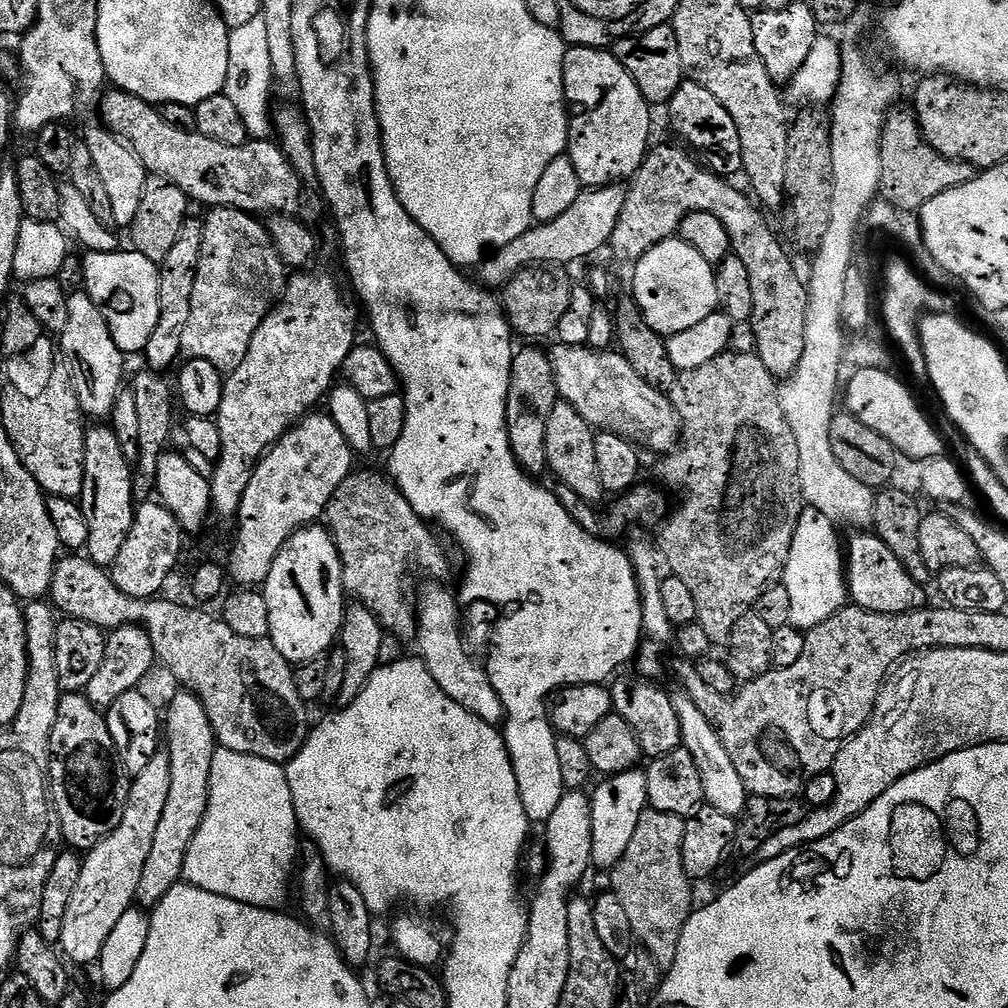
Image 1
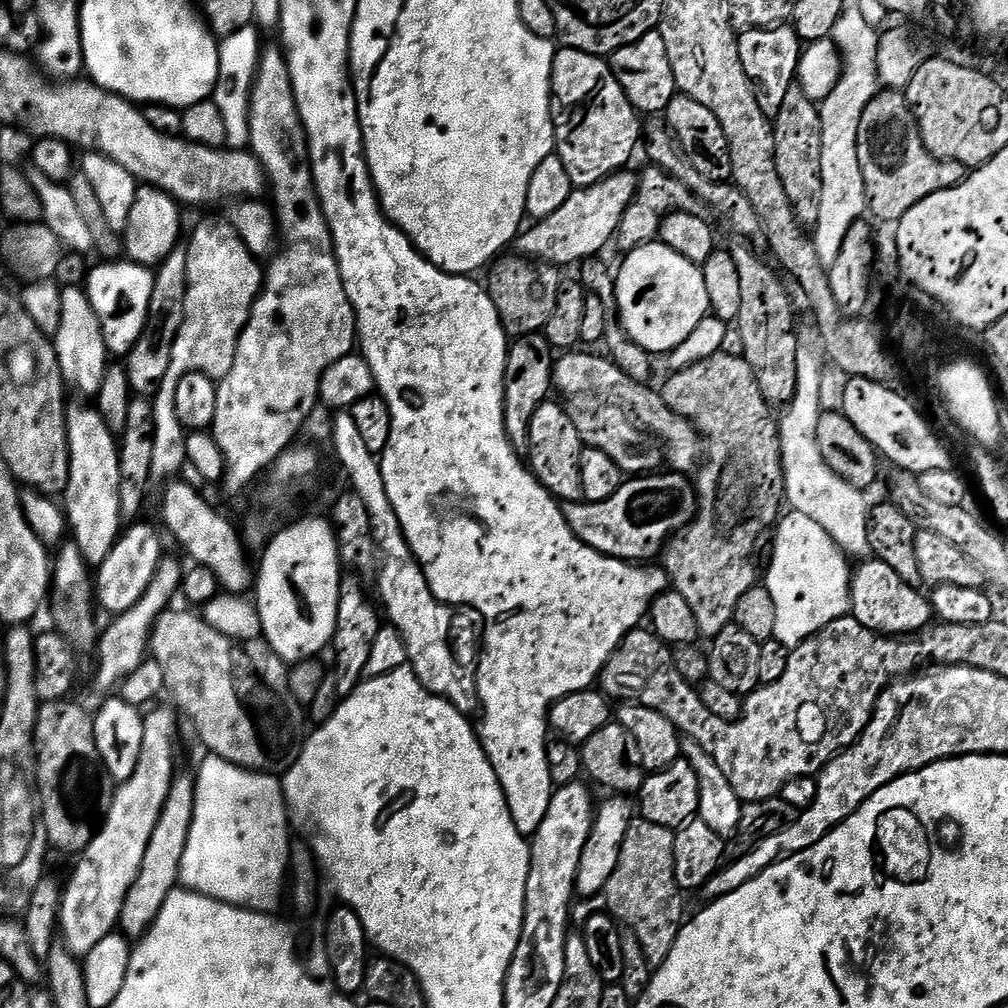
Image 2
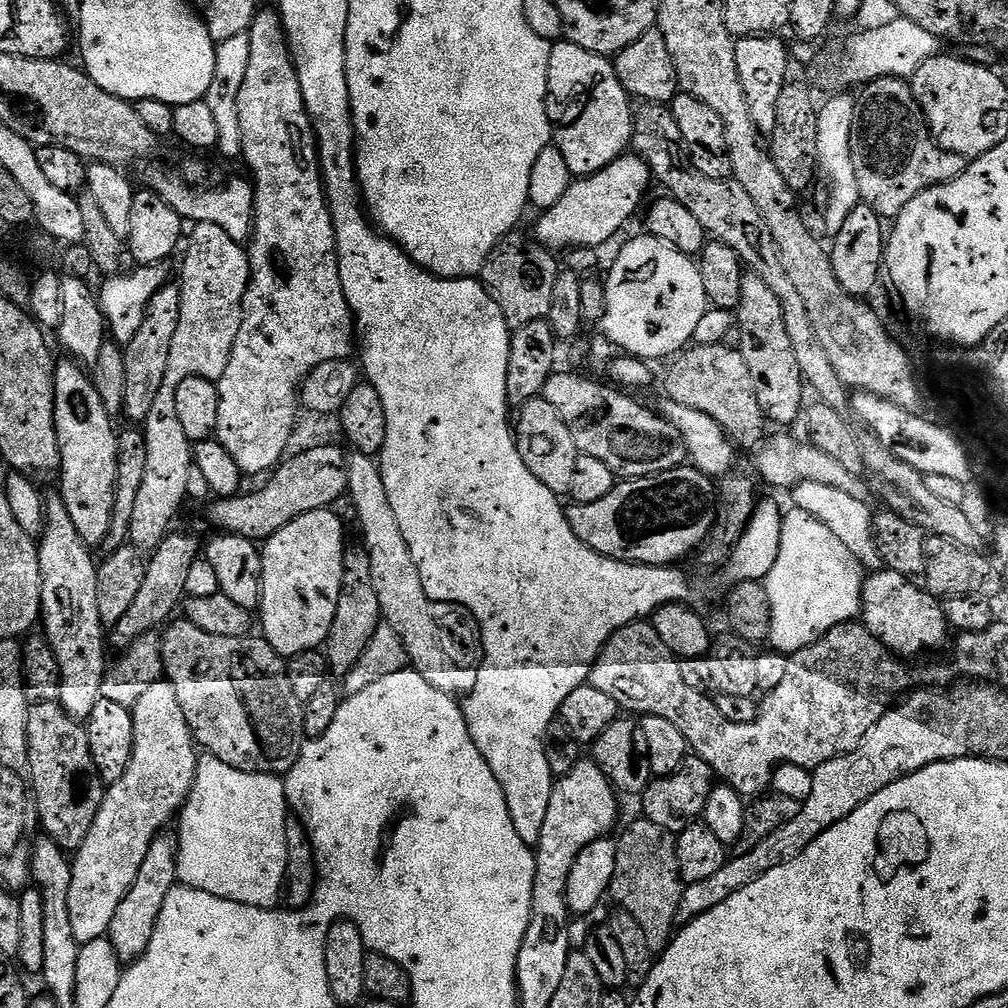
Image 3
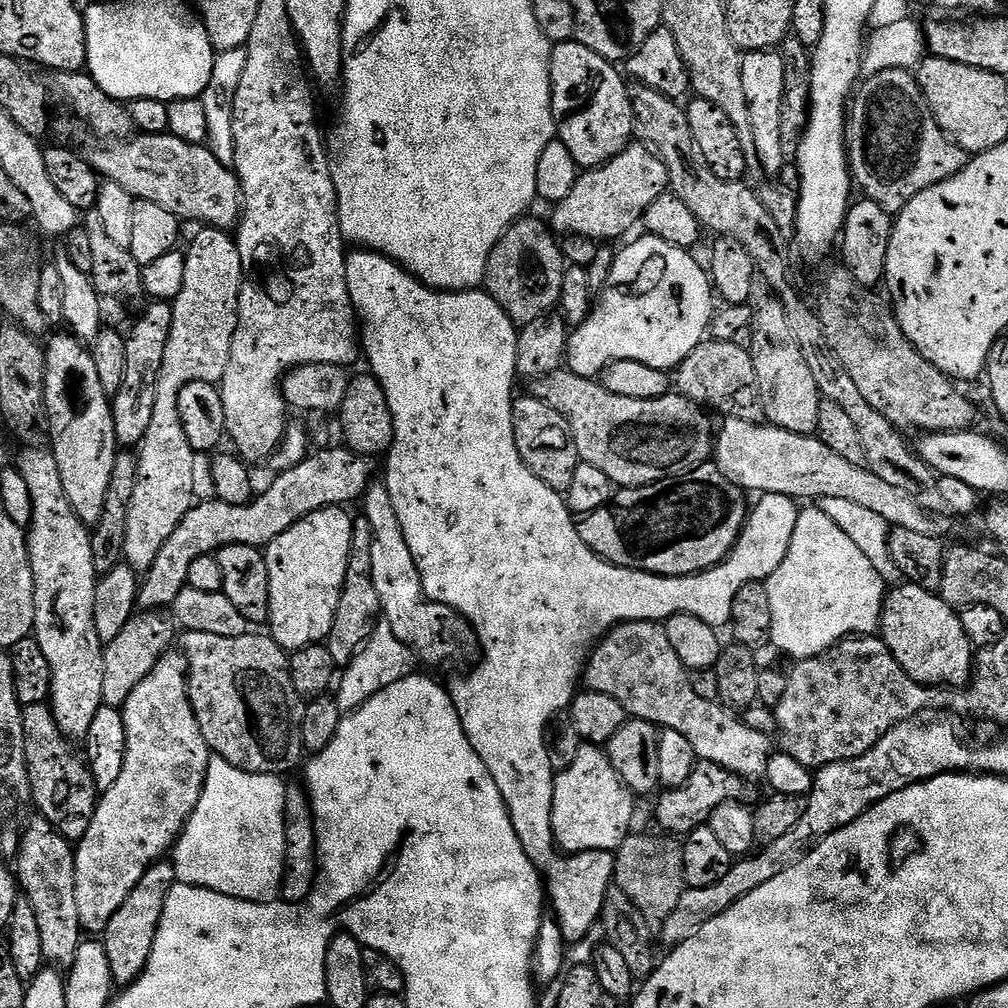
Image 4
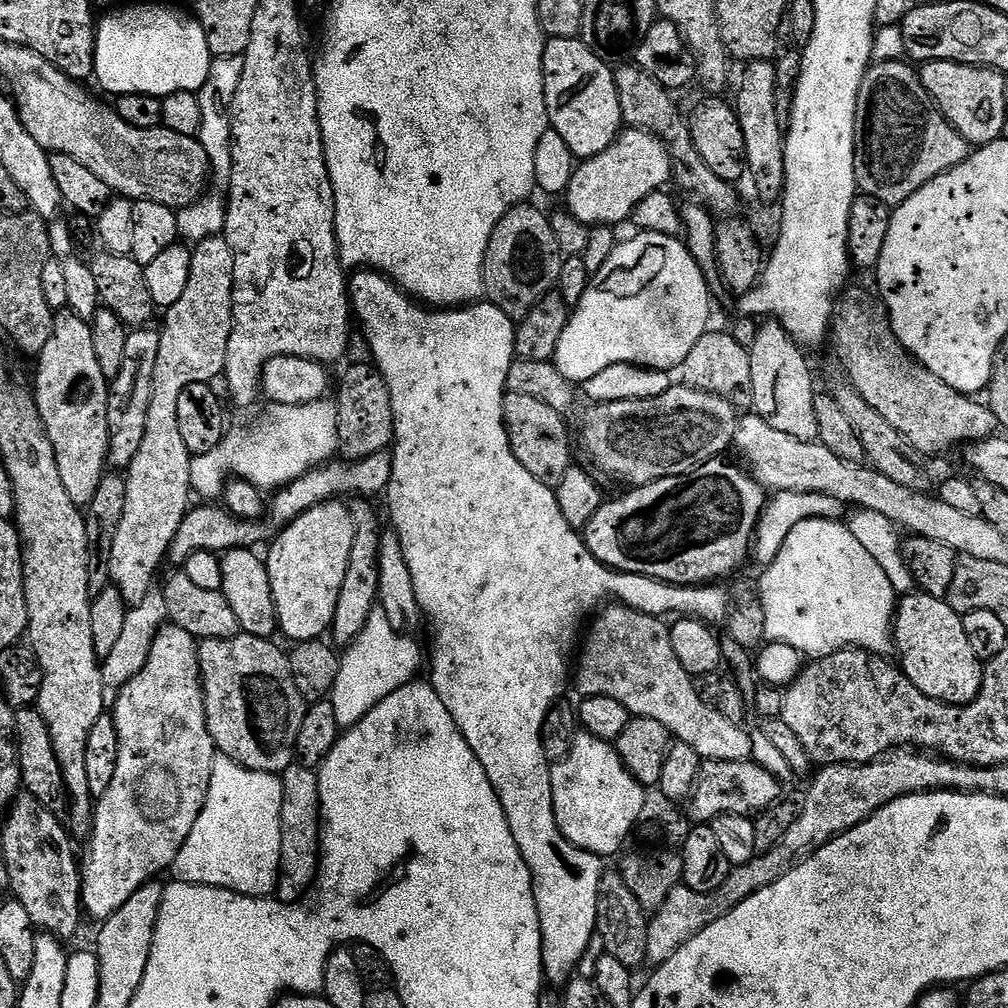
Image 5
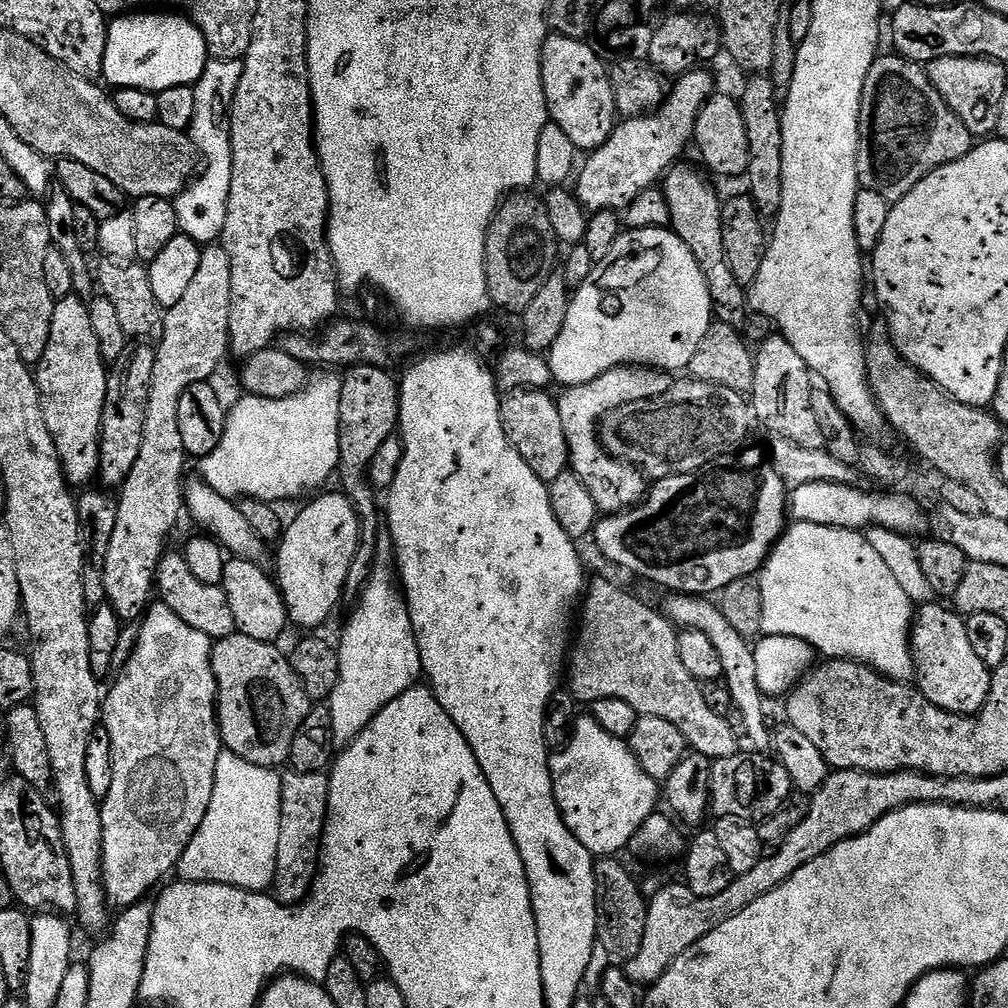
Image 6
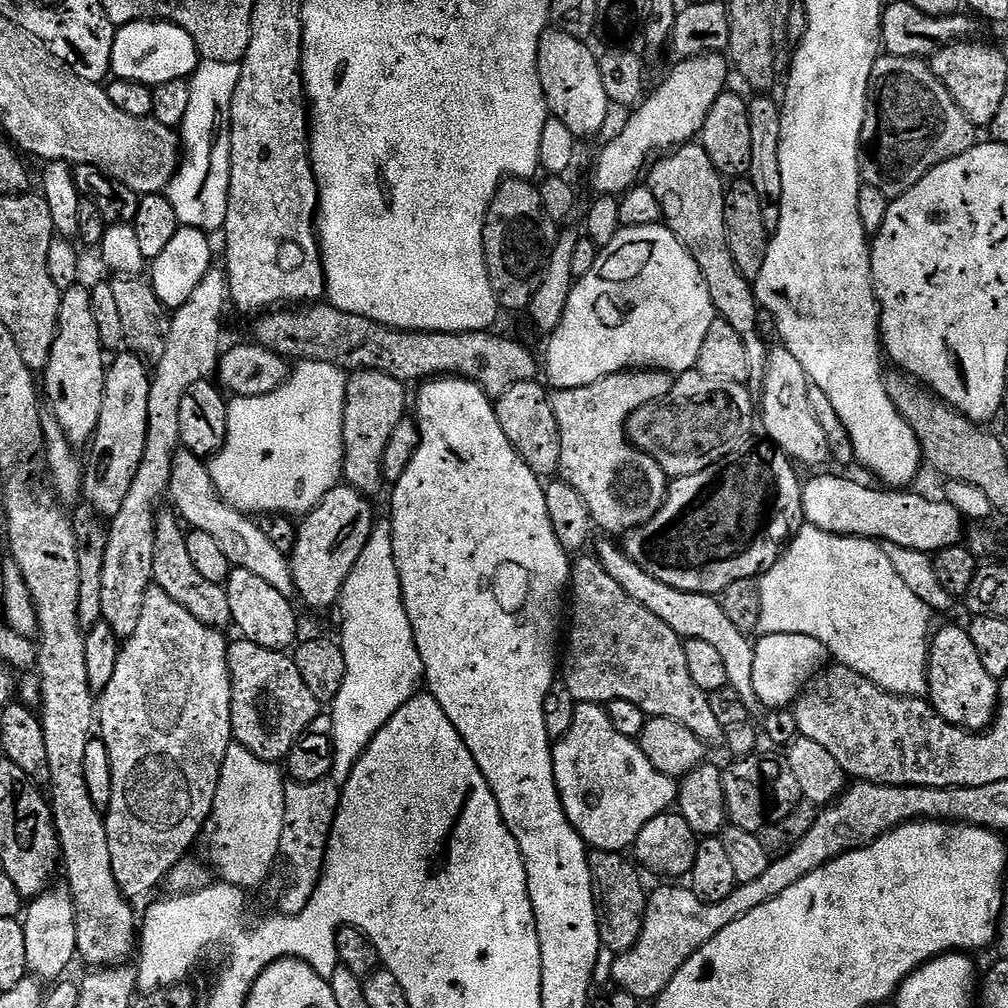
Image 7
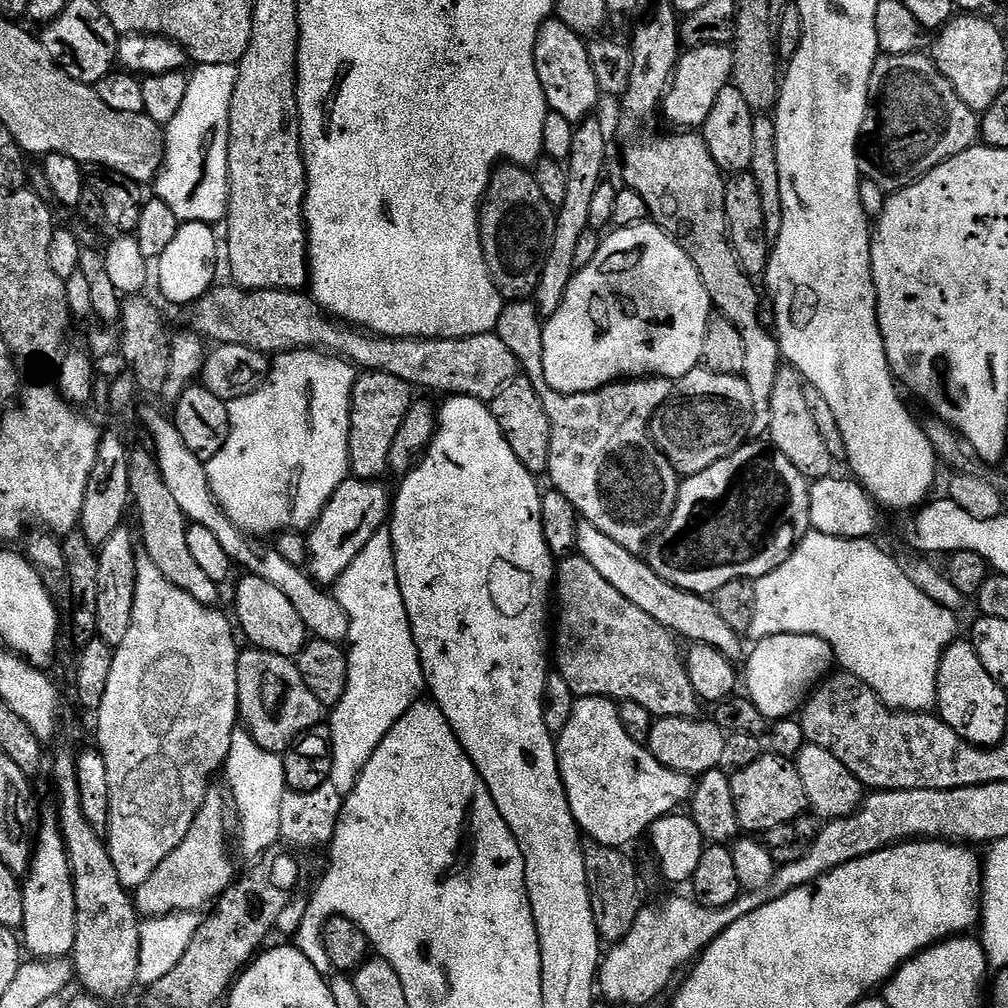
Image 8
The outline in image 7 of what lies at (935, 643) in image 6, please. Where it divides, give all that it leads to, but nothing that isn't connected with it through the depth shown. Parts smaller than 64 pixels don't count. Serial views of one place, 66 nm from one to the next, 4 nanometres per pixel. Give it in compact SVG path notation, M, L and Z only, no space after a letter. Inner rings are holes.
M952 624L931 637L928 649L928 695L932 709L946 722L967 728L970 732L982 732L992 727L1000 707L998 681L982 666L978 649L970 638L967 627Z

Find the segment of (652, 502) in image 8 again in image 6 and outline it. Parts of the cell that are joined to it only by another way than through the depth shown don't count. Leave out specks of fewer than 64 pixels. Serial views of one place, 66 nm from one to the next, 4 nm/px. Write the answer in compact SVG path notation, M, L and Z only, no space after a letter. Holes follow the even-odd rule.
M621 366L612 368L599 381L600 392L592 390L564 390L558 396L558 414L562 414L562 430L566 430L566 442L570 457L570 468L586 482L590 495L600 507L601 513L615 514L635 508L646 495L646 477L640 469L624 460L614 458L604 449L598 431L605 416L630 402L642 402L666 394L674 382L673 373L658 368L643 366Z

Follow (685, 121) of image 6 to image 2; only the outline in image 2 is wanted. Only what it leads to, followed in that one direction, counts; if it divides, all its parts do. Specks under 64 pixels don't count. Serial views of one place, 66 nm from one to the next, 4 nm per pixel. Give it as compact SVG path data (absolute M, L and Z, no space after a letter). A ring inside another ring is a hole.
M616 170L612 175L592 182L597 184L592 184L589 188L577 187L569 191L566 202L562 202L562 206L558 206L554 214L533 223L529 232L528 229L521 231L520 235L515 237L515 251L529 260L539 260L553 266L576 266L581 260L599 257L600 251L607 244L613 243L622 214L626 214L636 193L637 179L635 171L632 173Z

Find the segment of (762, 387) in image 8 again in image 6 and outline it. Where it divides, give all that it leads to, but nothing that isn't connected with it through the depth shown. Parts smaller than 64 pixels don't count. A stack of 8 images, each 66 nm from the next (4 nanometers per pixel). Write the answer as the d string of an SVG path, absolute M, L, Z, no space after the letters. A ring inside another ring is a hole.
M684 162L677 163L668 169L668 175L662 181L665 200L672 215L670 228L678 238L682 238L682 242L686 242L706 278L715 319L740 326L749 311L748 294L745 285L734 278L734 270L730 270L730 262L726 258L726 246L722 242L722 196L708 185L709 177L697 168L687 168Z

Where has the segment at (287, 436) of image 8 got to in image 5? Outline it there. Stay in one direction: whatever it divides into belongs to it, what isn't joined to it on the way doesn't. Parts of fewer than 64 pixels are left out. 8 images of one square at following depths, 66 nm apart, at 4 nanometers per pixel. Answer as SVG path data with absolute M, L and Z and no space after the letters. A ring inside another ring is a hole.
M335 399L315 400L302 406L274 404L267 410L269 412L262 413L253 424L233 432L231 429L223 442L205 456L193 456L190 482L197 497L215 501L229 478L245 480L261 490L279 490L302 478L311 468L329 463L337 455L340 439Z

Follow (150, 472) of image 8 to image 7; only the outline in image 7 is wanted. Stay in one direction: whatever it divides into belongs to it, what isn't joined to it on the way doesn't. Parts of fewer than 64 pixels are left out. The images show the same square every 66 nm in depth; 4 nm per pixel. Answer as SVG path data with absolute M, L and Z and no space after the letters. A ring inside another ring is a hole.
M172 510L161 511L156 518L154 540L154 566L152 577L155 587L170 595L179 605L186 607L200 622L212 628L227 629L232 624L230 600L227 589L206 580L196 569L187 551L186 536L179 515Z

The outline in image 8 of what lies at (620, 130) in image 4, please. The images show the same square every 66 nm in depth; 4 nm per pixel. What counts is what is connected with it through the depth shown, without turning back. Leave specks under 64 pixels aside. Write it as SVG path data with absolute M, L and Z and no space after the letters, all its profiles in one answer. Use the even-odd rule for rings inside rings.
M549 18L544 21L536 39L534 62L551 111L562 114L562 118L569 120L573 126L589 119L595 113L592 111L599 106L600 100L602 101L602 93L598 78L594 76L594 66L590 64L585 37L570 30L570 26L560 20Z

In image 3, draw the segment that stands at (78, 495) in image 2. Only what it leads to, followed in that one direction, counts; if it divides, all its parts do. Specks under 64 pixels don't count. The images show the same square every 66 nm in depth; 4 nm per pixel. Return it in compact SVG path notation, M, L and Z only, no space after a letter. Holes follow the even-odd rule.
M64 358L56 365L53 378L54 386L54 426L57 428L58 446L60 447L60 488L58 494L64 500L67 512L79 537L90 548L99 547L109 532L110 519L113 518L115 500L116 463L118 462L118 432L112 429L114 417L102 406L102 398L98 398L98 390L94 386L91 375L77 361Z

